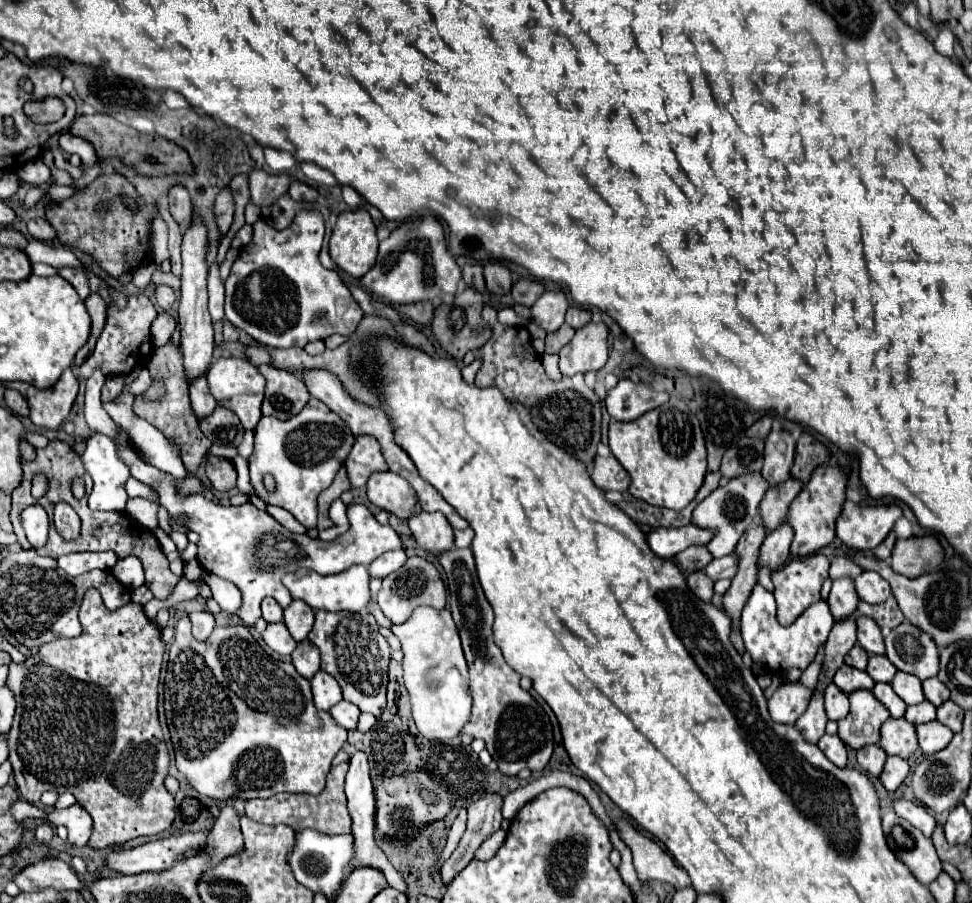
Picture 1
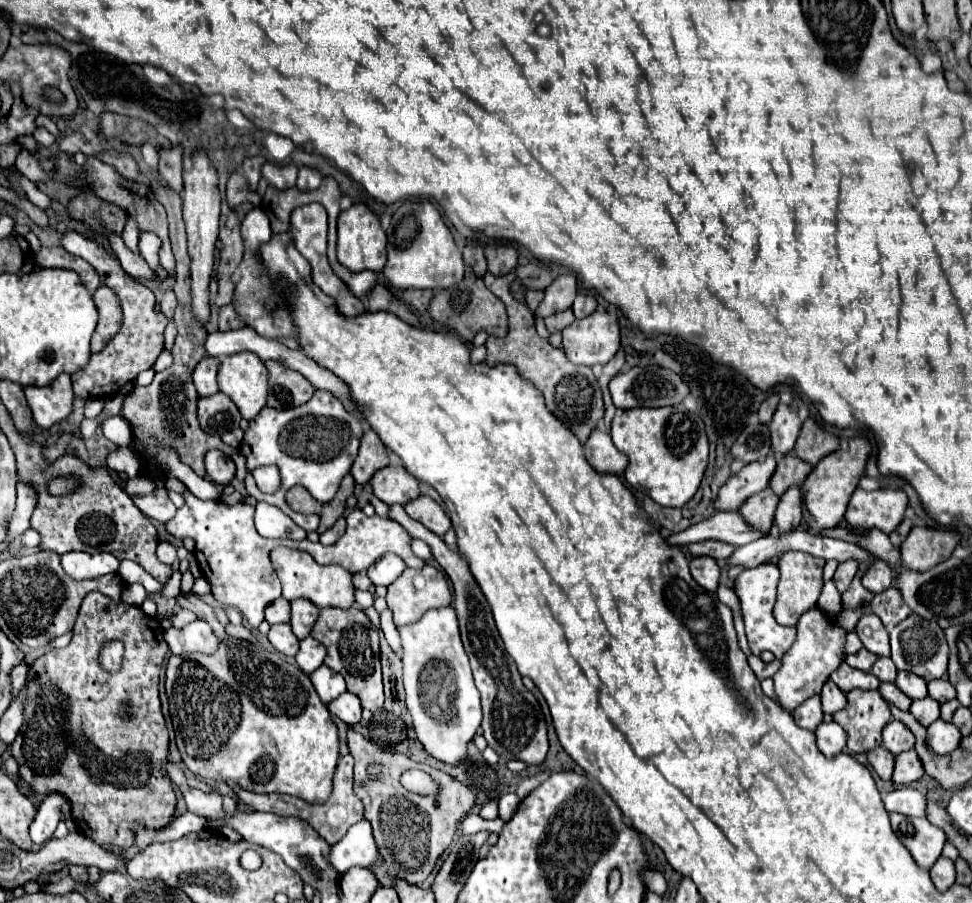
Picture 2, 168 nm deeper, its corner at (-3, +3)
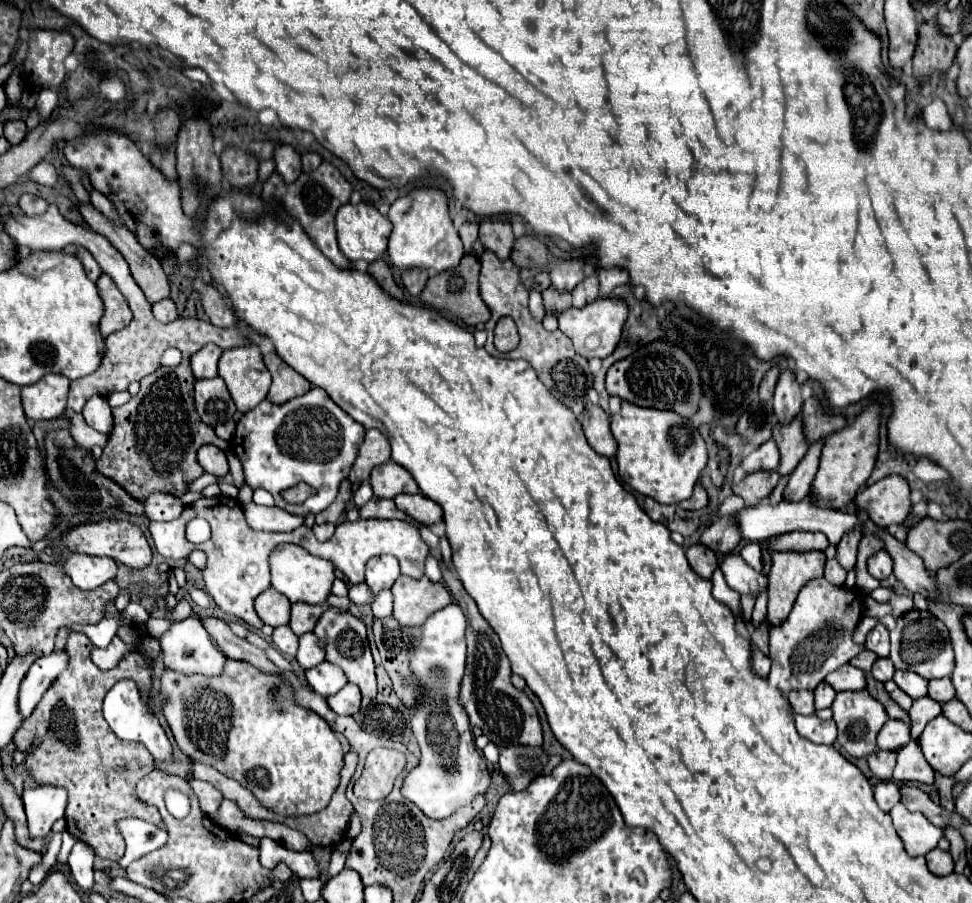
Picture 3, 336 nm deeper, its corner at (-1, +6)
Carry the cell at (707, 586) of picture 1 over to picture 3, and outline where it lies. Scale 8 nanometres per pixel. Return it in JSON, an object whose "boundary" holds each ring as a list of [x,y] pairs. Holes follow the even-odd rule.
{"boundary":[[[696,544],[696,546],[690,546],[686,550],[686,558],[692,566],[692,570],[698,574],[698,576],[704,576],[704,580],[710,580],[712,578],[712,572],[718,568],[718,560],[716,560],[716,554],[708,548],[704,548],[702,544]]]}

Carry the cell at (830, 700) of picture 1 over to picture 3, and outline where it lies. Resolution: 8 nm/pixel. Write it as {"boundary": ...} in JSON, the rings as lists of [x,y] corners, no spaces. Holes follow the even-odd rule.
{"boundary":[[[820,682],[818,688],[816,688],[816,692],[814,692],[814,698],[816,698],[816,700],[814,700],[816,710],[830,708],[832,702],[834,702],[834,698],[836,698],[836,690],[834,690],[828,682]]]}

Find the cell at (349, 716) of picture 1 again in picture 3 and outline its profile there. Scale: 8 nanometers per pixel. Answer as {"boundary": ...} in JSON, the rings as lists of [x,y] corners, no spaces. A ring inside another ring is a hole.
{"boundary":[[[346,684],[340,692],[328,696],[326,700],[336,714],[354,716],[360,710],[360,690],[354,684]]]}

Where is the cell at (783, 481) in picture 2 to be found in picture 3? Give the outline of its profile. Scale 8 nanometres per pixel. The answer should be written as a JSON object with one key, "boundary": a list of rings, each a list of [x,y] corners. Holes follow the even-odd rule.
{"boundary":[[[800,416],[796,420],[792,420],[792,424],[774,426],[772,438],[774,438],[774,442],[778,444],[778,450],[780,450],[778,474],[786,476],[800,464],[800,460],[808,452],[808,442],[806,442],[804,432],[802,432]]]}

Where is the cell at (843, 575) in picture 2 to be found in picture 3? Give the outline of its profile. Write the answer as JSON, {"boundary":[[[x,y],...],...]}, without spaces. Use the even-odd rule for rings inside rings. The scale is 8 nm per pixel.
{"boundary":[[[850,532],[848,536],[844,536],[842,544],[838,546],[838,554],[836,560],[840,562],[840,566],[848,572],[854,568],[856,564],[856,550],[858,550],[858,542],[860,542],[860,532]]]}

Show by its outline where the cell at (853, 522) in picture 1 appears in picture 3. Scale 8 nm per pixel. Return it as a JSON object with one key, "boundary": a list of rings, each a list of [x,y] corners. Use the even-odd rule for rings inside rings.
{"boundary":[[[886,476],[860,490],[854,498],[858,510],[864,510],[874,524],[882,528],[898,526],[910,512],[910,488],[902,476]]]}

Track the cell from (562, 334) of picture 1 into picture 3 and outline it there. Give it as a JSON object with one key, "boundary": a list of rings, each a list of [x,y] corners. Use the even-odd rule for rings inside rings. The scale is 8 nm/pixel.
{"boundary":[[[552,286],[548,290],[542,292],[544,298],[544,308],[548,314],[562,314],[564,310],[568,310],[572,306],[572,296],[568,292],[556,292]]]}

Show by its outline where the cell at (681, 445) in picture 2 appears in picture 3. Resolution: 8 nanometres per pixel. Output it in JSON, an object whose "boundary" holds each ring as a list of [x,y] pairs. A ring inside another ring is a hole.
{"boundary":[[[622,402],[622,410],[610,418],[610,430],[618,442],[618,474],[628,486],[660,504],[676,504],[692,496],[708,454],[704,438],[690,418],[672,410],[652,410]]]}

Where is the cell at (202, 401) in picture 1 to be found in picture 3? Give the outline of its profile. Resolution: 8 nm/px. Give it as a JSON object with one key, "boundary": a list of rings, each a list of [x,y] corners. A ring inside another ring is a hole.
{"boundary":[[[206,344],[204,350],[190,356],[190,366],[196,380],[210,380],[218,376],[218,360],[222,350],[216,344]]]}

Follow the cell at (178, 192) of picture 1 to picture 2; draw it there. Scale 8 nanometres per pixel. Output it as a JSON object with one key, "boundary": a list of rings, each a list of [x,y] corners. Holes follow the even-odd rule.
{"boundary":[[[176,145],[172,149],[160,151],[160,177],[176,191],[182,191],[182,147]]]}

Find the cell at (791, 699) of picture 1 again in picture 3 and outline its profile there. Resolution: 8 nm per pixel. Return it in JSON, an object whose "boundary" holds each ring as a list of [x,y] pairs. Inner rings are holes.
{"boundary":[[[824,577],[811,580],[800,590],[798,600],[788,620],[770,630],[770,660],[772,670],[768,682],[780,692],[814,690],[826,674],[850,662],[864,650],[852,642],[852,632],[862,618],[862,594],[846,586],[834,586]]]}

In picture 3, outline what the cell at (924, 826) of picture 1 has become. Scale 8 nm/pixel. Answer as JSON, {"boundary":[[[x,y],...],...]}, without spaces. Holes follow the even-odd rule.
{"boundary":[[[884,780],[874,788],[874,798],[884,812],[890,812],[900,802],[900,788],[892,780]]]}

